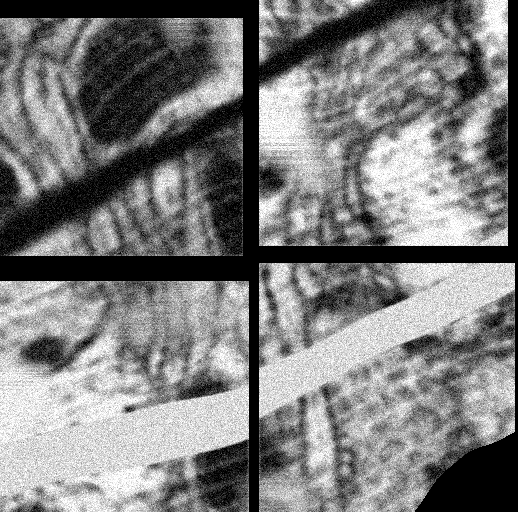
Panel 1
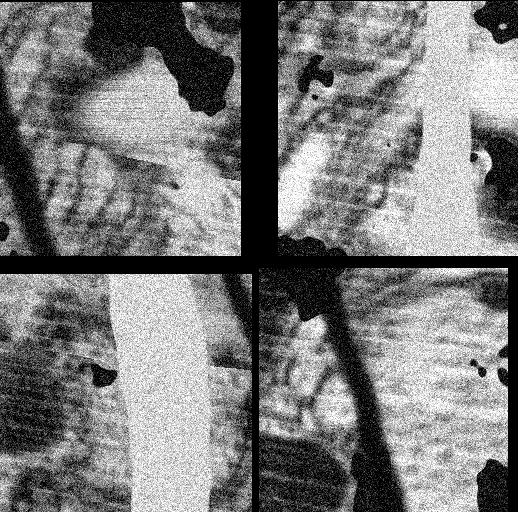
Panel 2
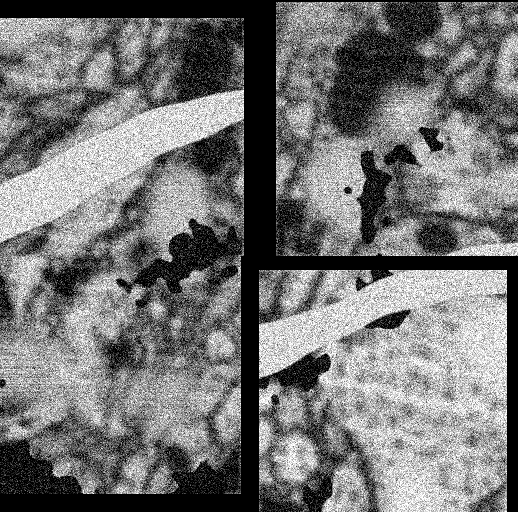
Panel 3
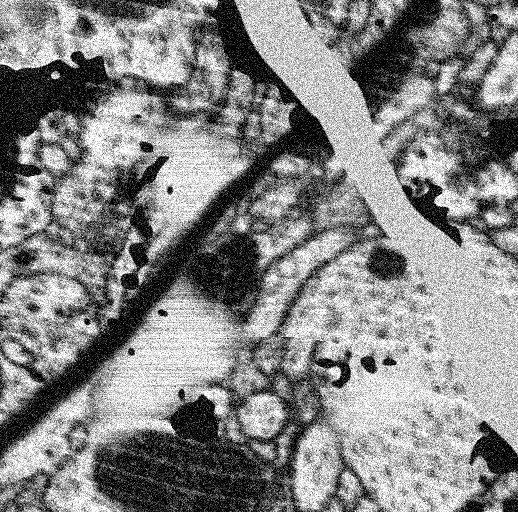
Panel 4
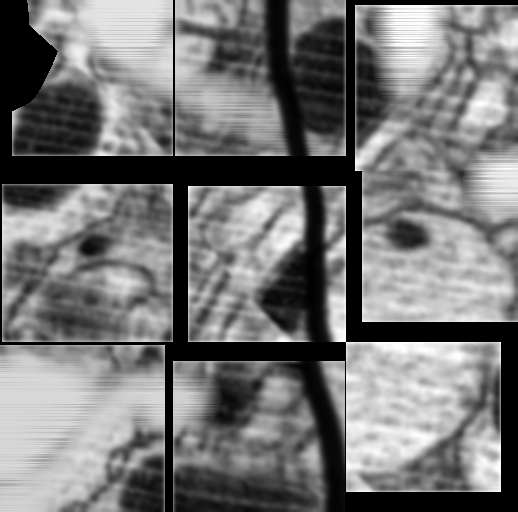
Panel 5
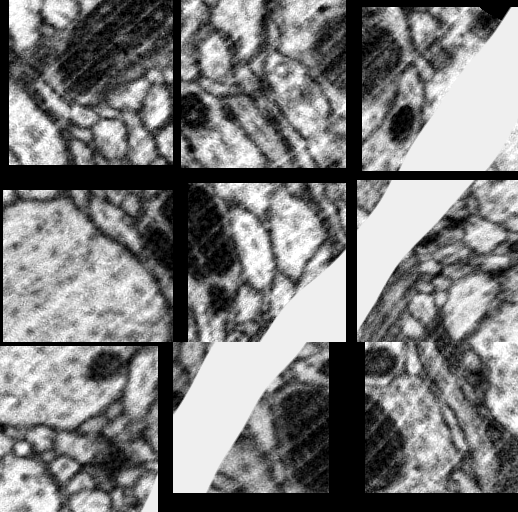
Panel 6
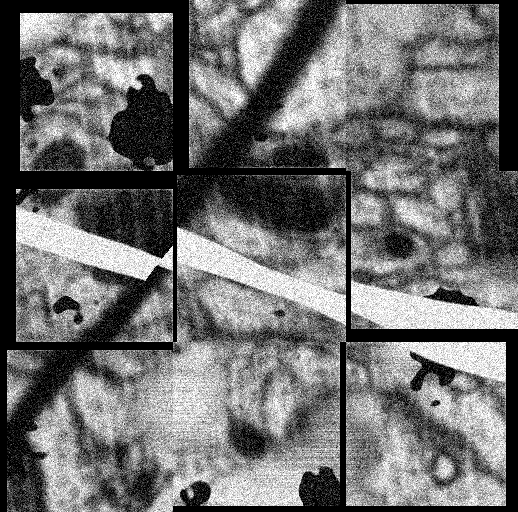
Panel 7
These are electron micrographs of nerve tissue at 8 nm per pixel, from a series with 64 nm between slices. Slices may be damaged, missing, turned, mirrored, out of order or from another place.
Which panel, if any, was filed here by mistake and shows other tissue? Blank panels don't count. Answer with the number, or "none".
none

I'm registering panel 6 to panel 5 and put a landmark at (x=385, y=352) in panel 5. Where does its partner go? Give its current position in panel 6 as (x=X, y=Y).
(x=17, y=322)

